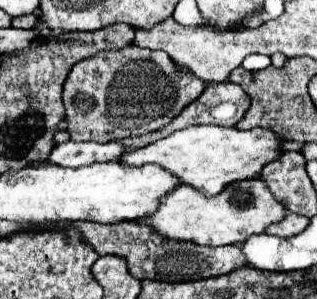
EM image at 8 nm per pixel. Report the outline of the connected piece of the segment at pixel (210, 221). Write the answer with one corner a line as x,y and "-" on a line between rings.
249,178
233,182
221,190
221,194
205,196
191,186
177,186
177,190
161,198
161,206
137,222
145,222
163,238
189,240
199,246
223,246
245,242
249,234
261,234
273,222
279,222
285,216
285,208
273,198
269,188
261,178

